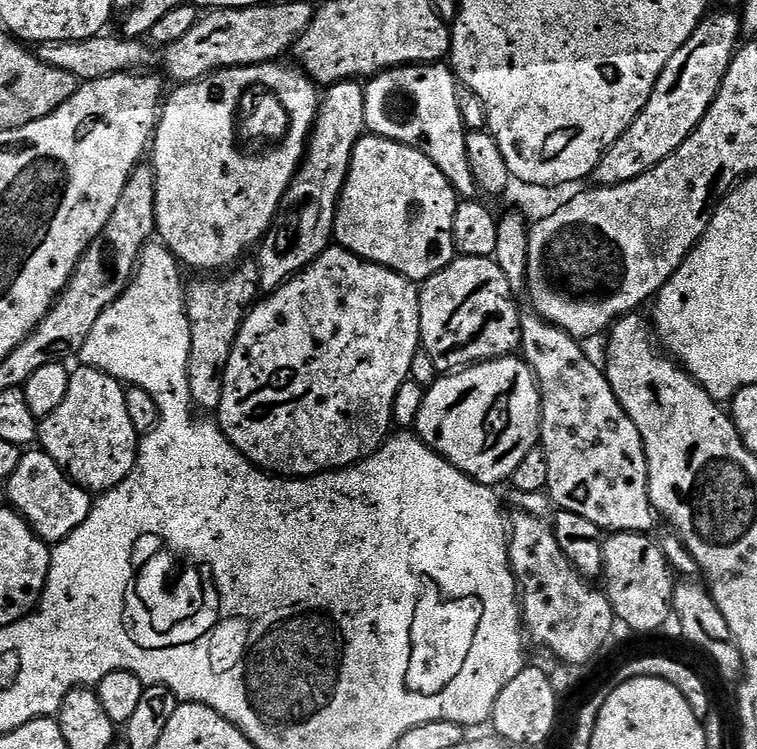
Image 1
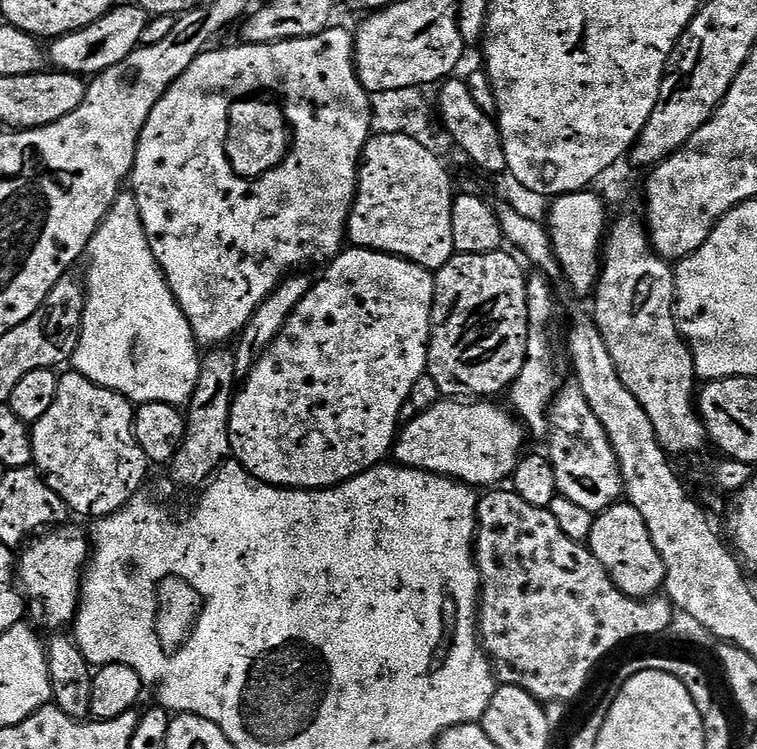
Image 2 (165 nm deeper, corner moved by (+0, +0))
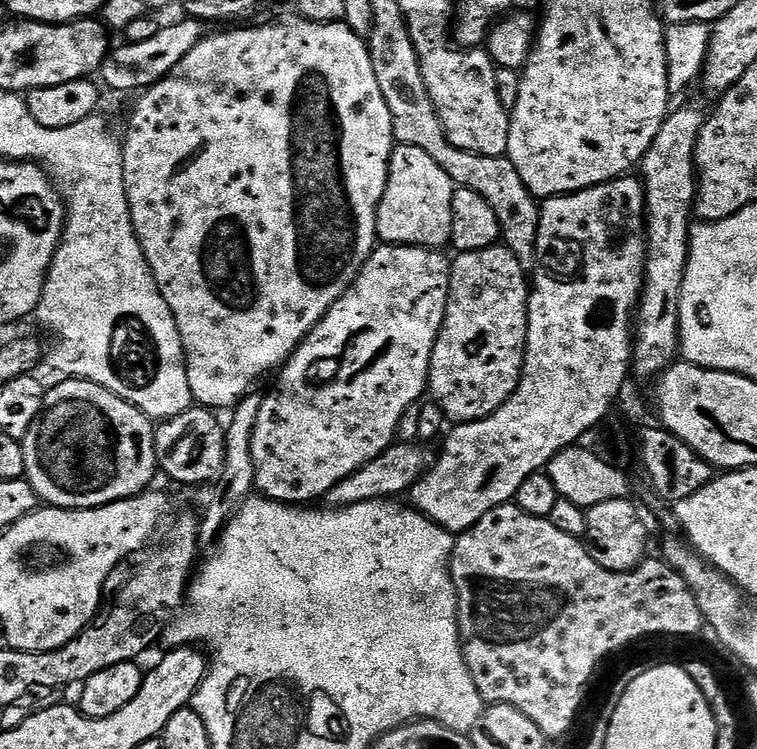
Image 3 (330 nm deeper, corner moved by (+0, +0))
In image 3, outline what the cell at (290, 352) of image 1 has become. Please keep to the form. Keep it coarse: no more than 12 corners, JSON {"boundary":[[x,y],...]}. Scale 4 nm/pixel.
{"boundary":[[381,243],[254,426],[297,506],[425,395],[449,257]]}

